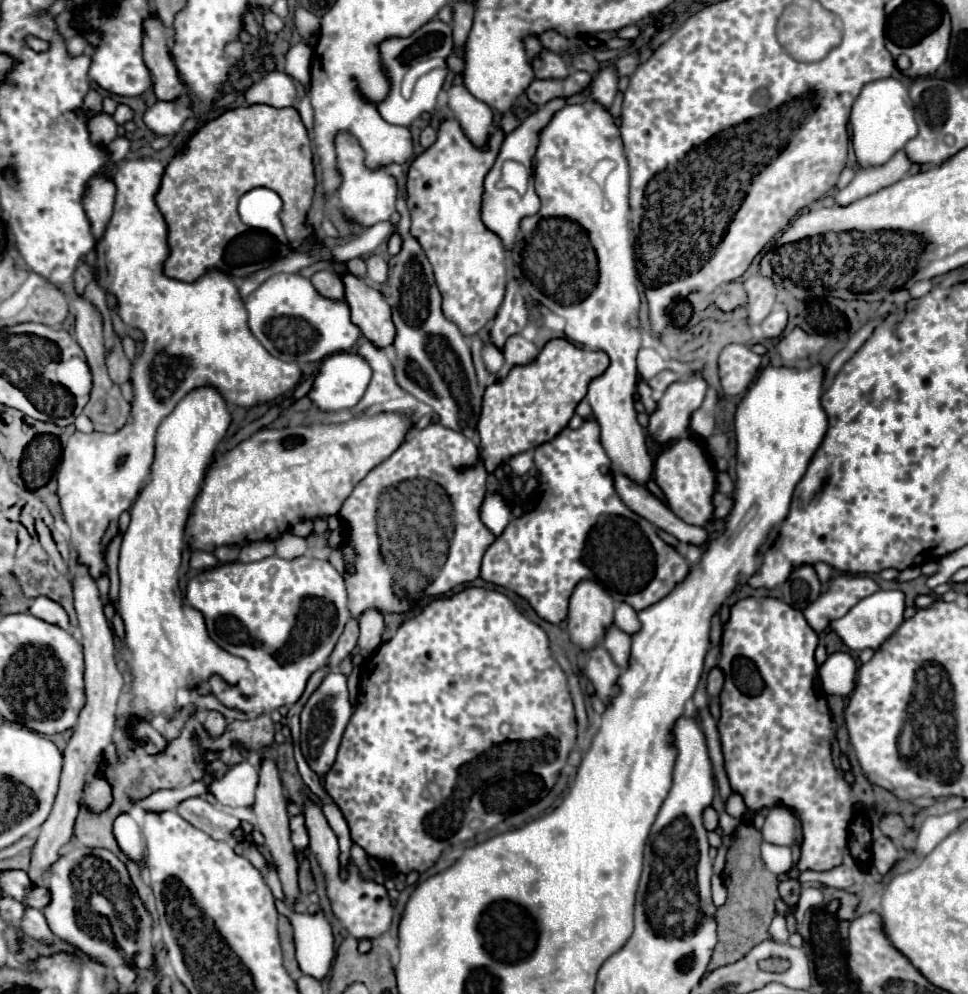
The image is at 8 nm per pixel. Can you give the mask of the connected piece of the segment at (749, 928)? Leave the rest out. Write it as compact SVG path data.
M740 823L736 833L732 835L726 869L722 873L722 879L726 883L724 887L728 891L728 899L726 899L726 905L722 905L716 913L718 945L714 949L714 963L710 959L708 971L714 971L718 967L724 967L728 963L742 959L754 945L768 939L768 925L776 915L774 901L780 895L778 895L778 877L770 873L760 859L760 843L762 843L760 831L746 829L746 823Z

